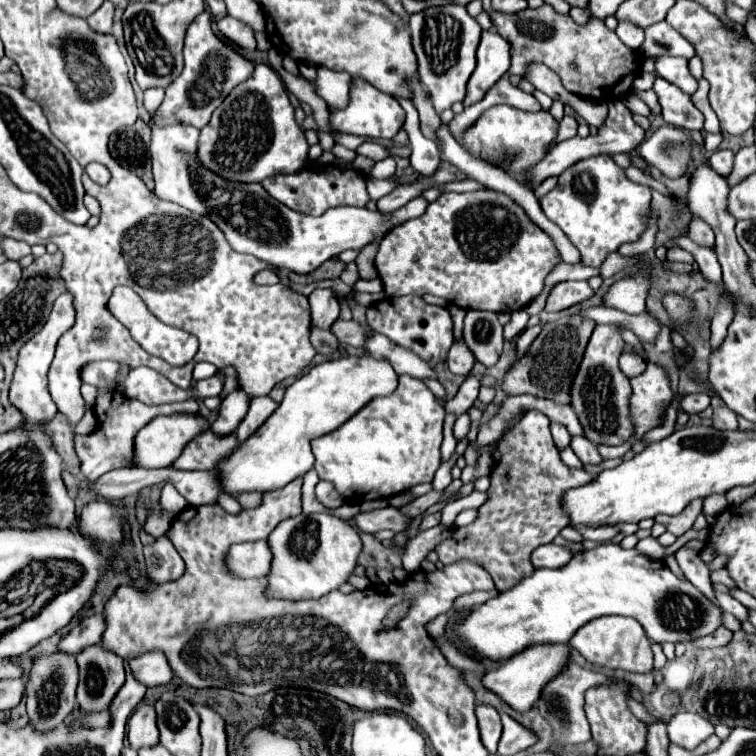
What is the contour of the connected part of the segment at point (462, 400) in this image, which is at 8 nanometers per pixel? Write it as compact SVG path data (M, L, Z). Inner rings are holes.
M468 377L460 386L456 396L450 402L450 408L446 408L446 414L454 414L456 418L462 416L476 400L481 384L475 377Z

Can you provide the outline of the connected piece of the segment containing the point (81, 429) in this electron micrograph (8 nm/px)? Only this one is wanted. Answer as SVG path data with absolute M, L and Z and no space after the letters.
M90 410L90 412L86 412L86 416L80 420L80 424L76 426L76 434L90 434L92 430L94 430L94 426L96 426L96 416L94 416L94 412Z

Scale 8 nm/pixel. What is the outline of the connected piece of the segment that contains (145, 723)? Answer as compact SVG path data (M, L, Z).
M138 704L128 720L128 742L134 750L158 744L156 710L152 704Z

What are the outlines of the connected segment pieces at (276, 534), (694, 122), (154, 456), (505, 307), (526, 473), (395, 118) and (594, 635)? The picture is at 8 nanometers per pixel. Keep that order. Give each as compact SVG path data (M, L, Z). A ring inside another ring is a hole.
M332 514L294 516L282 520L268 536L272 548L272 568L266 574L266 596L280 600L318 600L320 596L336 590L354 572L356 558L362 550L358 532Z
M660 76L654 82L654 92L658 94L662 116L668 124L676 128L684 128L684 130L702 130L704 116L692 104L688 94L684 94L680 88L676 88L674 84L670 84L668 80Z
M172 414L172 416L158 416L156 420L148 422L140 432L136 434L134 440L134 454L132 454L132 464L140 468L166 468L170 466L182 452L182 448L200 432L208 428L208 422L204 422L200 416L192 414Z
M476 190L464 194L440 194L438 200L430 202L426 212L412 218L394 230L390 230L378 248L376 270L384 284L384 294L392 296L440 296L460 308L490 310L490 312L516 312L526 308L544 290L546 276L562 262L556 252L552 238L528 220L526 212L514 204L514 200L502 192Z
M528 412L520 424L498 440L500 458L490 470L488 500L478 508L478 518L468 526L454 528L452 536L434 548L444 566L464 558L476 560L492 576L498 592L516 586L534 572L530 564L532 550L552 542L568 526L568 516L560 510L560 496L564 490L592 480L586 470L572 470L562 464L548 426L550 422L544 414Z
M354 78L348 108L344 108L340 112L332 112L330 124L332 124L334 130L340 130L340 132L350 132L350 134L360 134L360 136L392 138L404 126L404 118L406 118L406 112L394 96L388 96L388 94L376 90L372 84L368 84L360 78Z
M600 616L590 620L572 636L568 642L574 650L578 650L588 662L612 670L628 670L628 672L652 672L654 670L654 654L650 650L650 640L644 636L644 628L632 618L626 616Z

